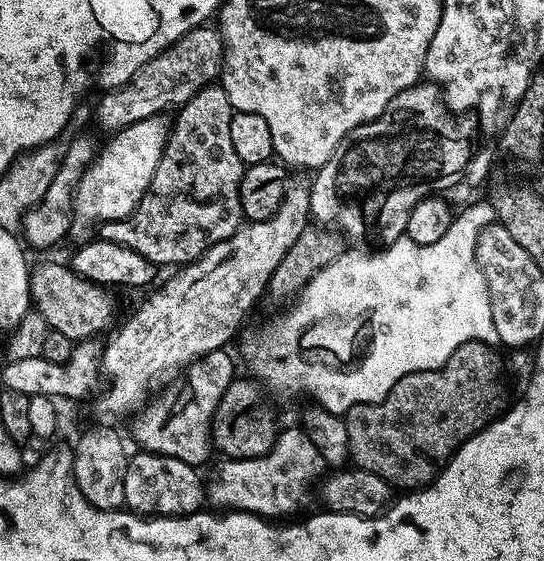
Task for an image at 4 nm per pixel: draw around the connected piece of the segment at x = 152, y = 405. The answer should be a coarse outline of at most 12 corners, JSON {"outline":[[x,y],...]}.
{"outline":[[224,349],[188,364],[169,403],[131,423],[137,448],[194,468],[214,455],[212,418],[234,378]]}

